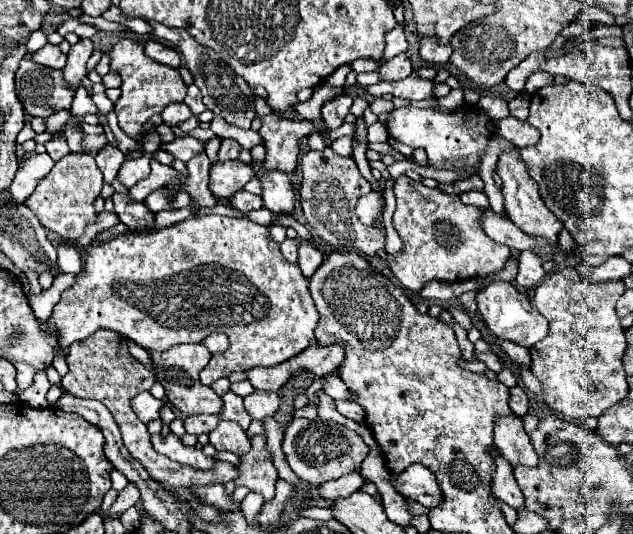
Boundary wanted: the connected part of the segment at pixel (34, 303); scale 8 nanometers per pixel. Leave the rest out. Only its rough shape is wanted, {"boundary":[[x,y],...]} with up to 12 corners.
{"boundary":[[77,275],[55,277],[53,285],[41,295],[29,297],[35,317],[49,319],[53,301],[59,301],[65,287]]}

